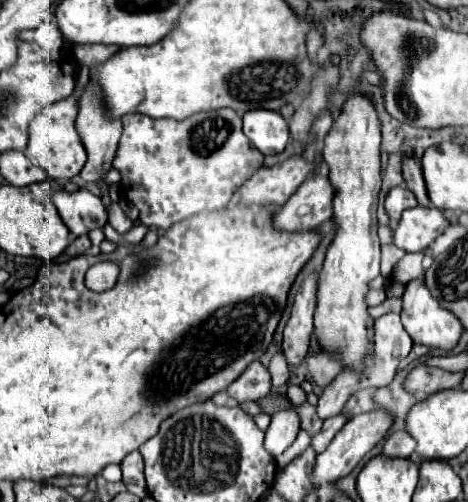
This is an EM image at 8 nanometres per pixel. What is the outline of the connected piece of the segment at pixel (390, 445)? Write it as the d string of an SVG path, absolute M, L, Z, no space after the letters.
M392 431L384 441L382 455L392 457L392 459L396 459L396 457L406 459L406 457L410 457L414 453L414 447L416 447L416 443L414 443L412 437L408 437L406 431Z

